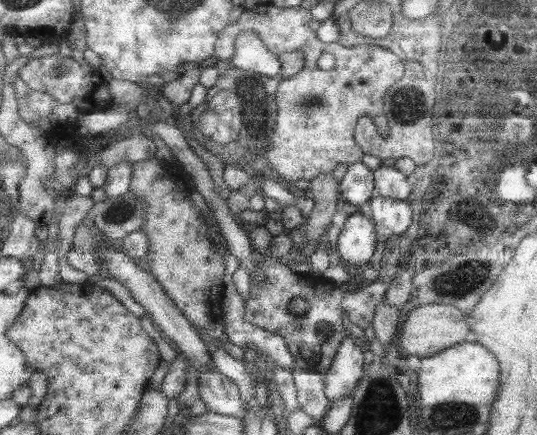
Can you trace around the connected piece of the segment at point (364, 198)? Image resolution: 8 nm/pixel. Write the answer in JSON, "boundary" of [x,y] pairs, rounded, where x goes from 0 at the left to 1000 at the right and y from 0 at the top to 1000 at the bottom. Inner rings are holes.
{"boundary":[[[676,370],[648,384],[635,416],[635,446],[654,471],[678,476],[704,448],[698,393]]]}

